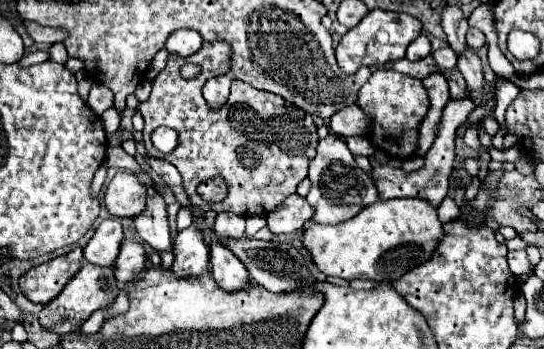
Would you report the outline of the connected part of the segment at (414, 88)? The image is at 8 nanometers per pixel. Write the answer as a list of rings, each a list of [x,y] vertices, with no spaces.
[[[375,69],[369,81],[359,89],[357,105],[371,119],[367,137],[375,149],[403,161],[417,155],[419,125],[429,111],[429,95],[421,79],[393,69]]]

